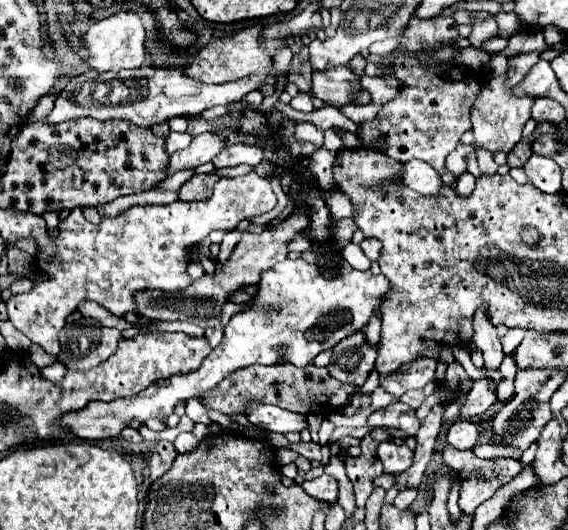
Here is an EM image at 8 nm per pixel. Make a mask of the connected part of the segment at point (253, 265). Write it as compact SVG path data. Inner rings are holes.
M307 208L291 212L291 216L279 220L275 228L263 230L261 234L249 234L243 232L241 242L235 246L233 254L225 264L217 264L213 274L205 274L199 280L193 280L185 292L161 292L161 290L141 290L135 292L135 304L137 304L137 314L151 318L151 320L193 320L199 326L217 326L221 328L221 310L223 304L229 300L229 296L245 286L259 284L261 272L273 268L273 264L281 262L287 258L287 240L293 234L299 234L301 230L309 228L311 212Z

